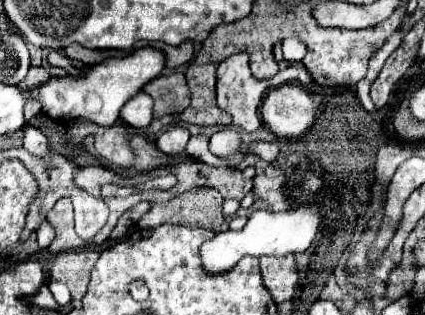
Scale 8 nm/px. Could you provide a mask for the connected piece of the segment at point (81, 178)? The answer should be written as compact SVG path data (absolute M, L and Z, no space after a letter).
M96 165L96 167L82 167L80 173L74 177L74 181L76 181L82 189L86 189L88 193L92 193L94 197L102 197L102 195L100 195L102 185L114 183L114 181L122 181L122 179L114 177L114 173L108 171L106 167Z

